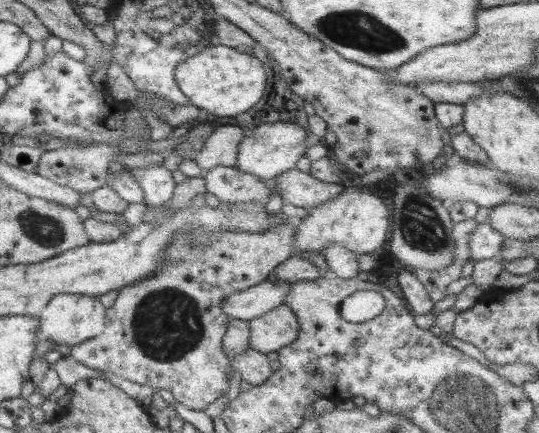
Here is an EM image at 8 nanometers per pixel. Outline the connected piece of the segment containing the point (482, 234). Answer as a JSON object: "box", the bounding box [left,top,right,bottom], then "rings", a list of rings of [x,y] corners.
{"box":[470,221,505,261],"rings":[[[485,221],[477,223],[476,230],[470,234],[470,261],[498,259],[505,243],[505,237]]]}

